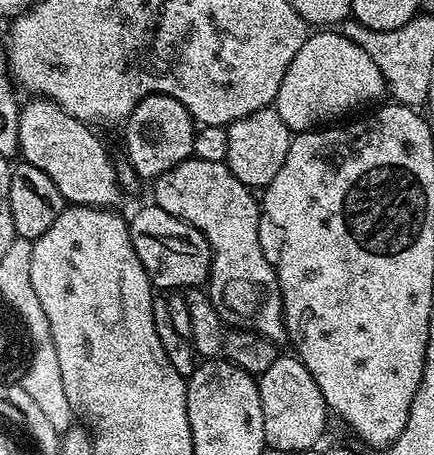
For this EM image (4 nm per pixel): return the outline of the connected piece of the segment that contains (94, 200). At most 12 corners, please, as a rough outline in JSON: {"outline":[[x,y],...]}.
{"outline":[[23,102],[19,156],[68,205],[112,209],[116,165],[87,124]]}

